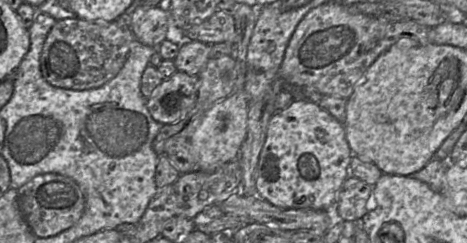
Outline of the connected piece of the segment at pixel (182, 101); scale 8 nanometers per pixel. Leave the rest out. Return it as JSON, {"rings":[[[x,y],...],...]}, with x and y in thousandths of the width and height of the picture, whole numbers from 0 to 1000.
{"rings":[[[377,292],[364,321],[349,329],[313,420],[325,486],[343,510],[370,510],[390,494],[415,440],[426,362],[424,313],[407,313]]]}

